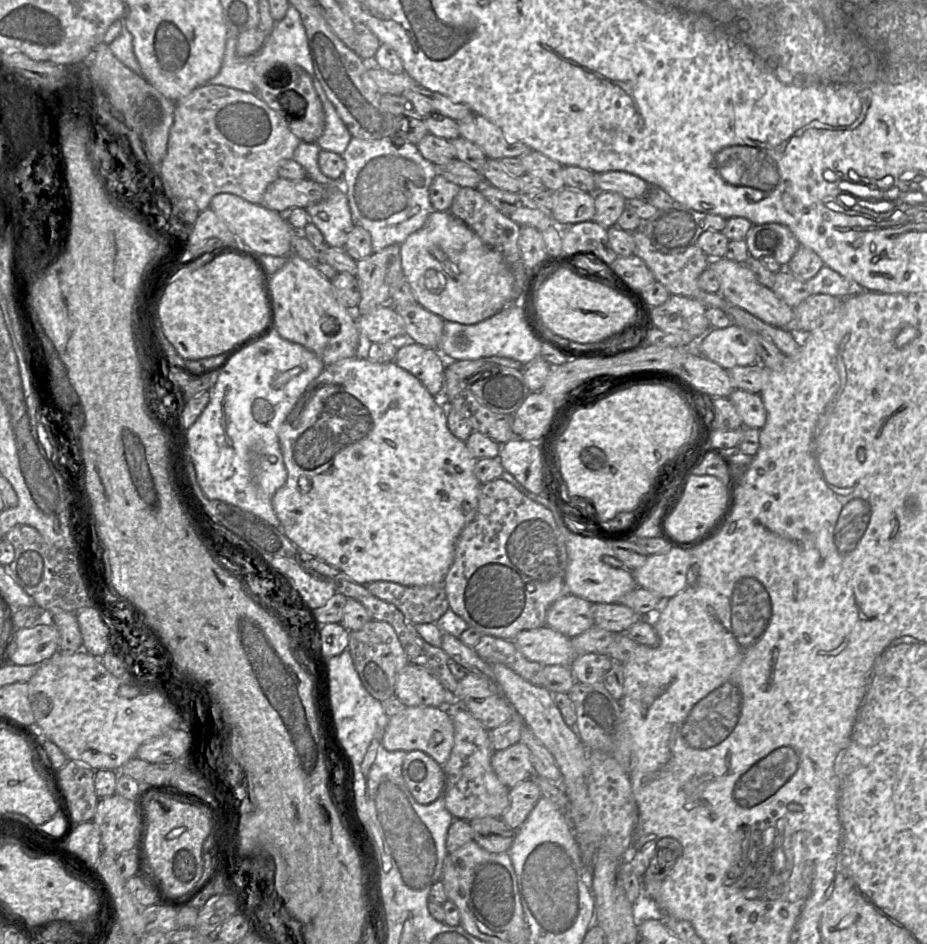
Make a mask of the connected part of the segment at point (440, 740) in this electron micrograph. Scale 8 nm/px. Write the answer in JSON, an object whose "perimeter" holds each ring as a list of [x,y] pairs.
{"perimeter":[[[415,706],[404,708],[398,714],[389,717],[382,738],[382,746],[387,751],[419,750],[443,766],[454,746],[454,726],[450,711],[446,707]]]}

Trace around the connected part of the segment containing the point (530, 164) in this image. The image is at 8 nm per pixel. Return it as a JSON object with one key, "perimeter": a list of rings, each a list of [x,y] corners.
{"perimeter":[[[537,151],[519,157],[525,174],[539,178],[551,191],[559,191],[566,187],[563,178],[563,166]]]}

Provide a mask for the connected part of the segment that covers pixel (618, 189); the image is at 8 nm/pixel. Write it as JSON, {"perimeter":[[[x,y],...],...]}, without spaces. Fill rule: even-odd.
{"perimeter":[[[626,171],[594,173],[597,192],[615,192],[625,199],[644,197],[649,184],[641,177]]]}

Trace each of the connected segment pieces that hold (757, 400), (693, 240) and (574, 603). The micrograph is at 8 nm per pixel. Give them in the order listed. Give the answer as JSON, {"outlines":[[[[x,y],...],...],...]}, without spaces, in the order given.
{"outlines":[[[[734,389],[729,395],[743,427],[762,429],[767,420],[767,412],[760,394]]],[[[679,204],[669,209],[659,210],[648,220],[643,220],[640,229],[651,239],[654,246],[668,253],[678,253],[697,243],[699,236],[706,231],[723,231],[726,219],[717,214],[708,214],[689,209]]],[[[567,594],[548,609],[546,626],[568,638],[576,637],[594,626],[592,606],[581,597]]]]}

